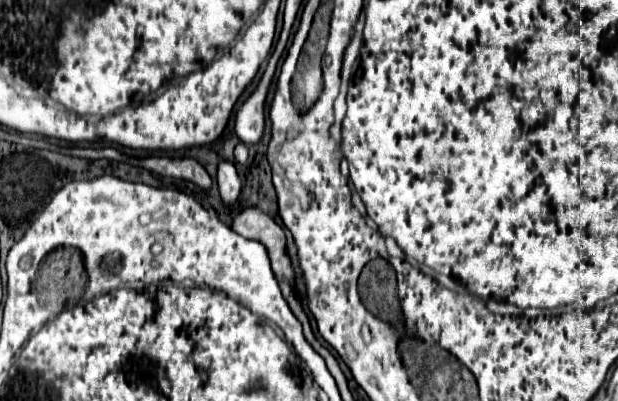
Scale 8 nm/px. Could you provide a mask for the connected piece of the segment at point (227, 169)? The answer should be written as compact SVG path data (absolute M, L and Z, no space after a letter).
M220 162L218 166L218 188L220 188L220 196L224 200L224 204L234 204L240 196L240 188L242 188L242 182L236 174L236 168L234 164L230 162Z

